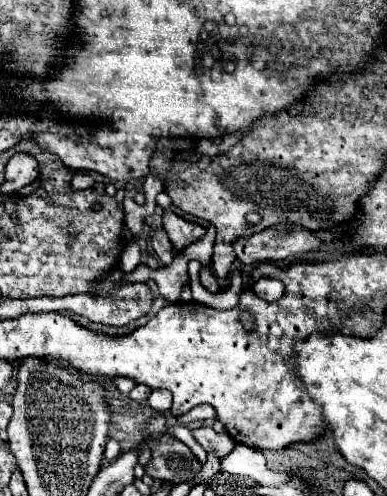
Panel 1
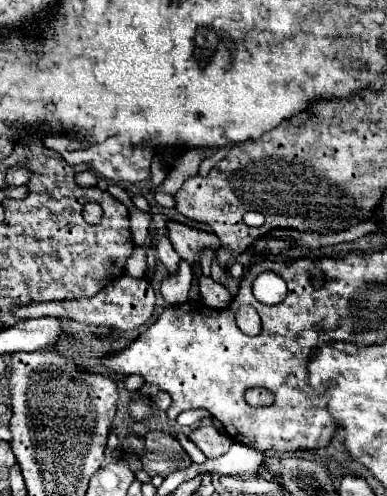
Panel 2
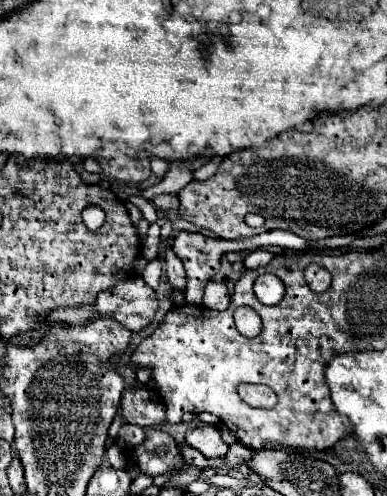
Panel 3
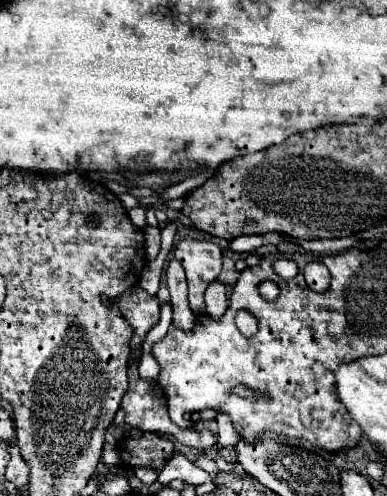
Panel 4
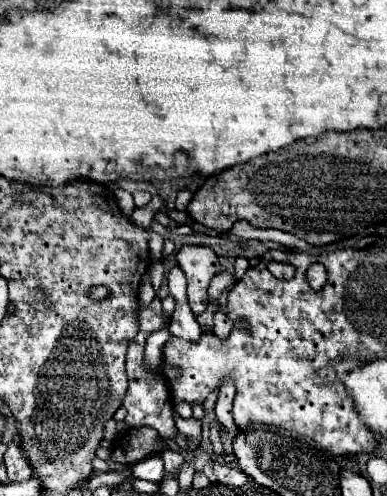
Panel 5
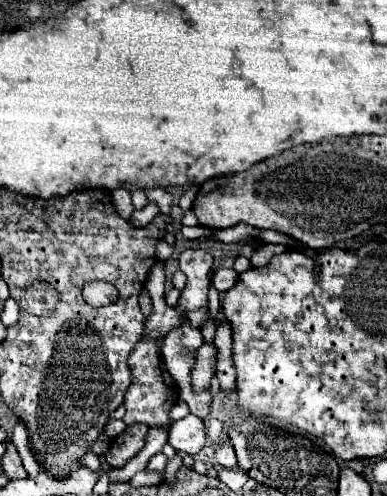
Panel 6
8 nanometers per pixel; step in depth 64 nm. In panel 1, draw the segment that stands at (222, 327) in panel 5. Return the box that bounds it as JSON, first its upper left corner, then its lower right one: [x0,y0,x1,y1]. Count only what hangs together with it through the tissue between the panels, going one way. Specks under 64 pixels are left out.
[200,264,221,292]

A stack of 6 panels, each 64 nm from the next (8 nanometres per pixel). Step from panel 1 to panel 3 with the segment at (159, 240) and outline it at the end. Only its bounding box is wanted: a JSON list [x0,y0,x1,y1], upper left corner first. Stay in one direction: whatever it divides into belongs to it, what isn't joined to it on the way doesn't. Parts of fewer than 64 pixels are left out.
[164,246,186,288]

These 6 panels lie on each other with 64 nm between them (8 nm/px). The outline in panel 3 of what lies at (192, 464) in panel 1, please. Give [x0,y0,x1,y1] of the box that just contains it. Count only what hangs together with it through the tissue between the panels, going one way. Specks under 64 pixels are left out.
[130,428,184,476]

